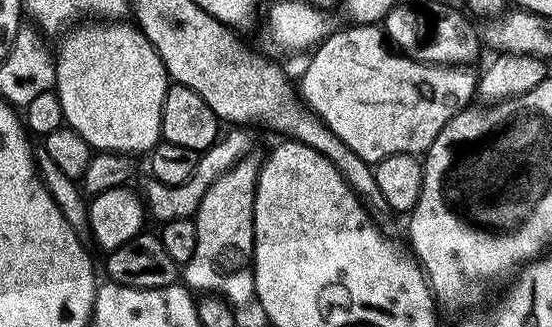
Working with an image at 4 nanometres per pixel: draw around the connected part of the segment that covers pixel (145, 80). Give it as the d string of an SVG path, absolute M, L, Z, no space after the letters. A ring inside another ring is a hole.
M83 22L72 27L62 37L64 40L59 44L59 52L57 48L53 91L61 102L66 127L81 134L92 150L147 154L160 143L163 135L161 110L169 87L169 77L149 38L145 38L145 34L134 23L123 23L127 22Z

